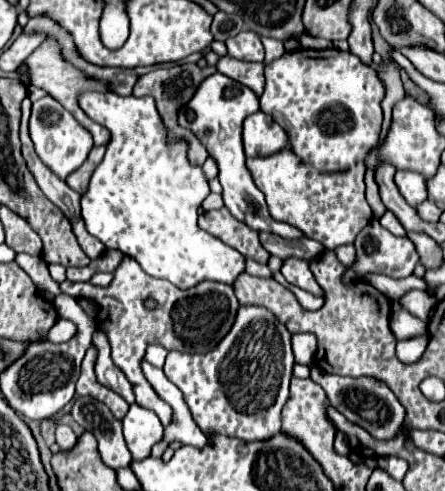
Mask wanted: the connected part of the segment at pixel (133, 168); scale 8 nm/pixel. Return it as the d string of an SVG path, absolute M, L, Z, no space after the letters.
M86 90L78 96L78 104L112 134L104 160L82 194L86 230L106 248L134 258L150 276L164 278L178 288L190 288L202 280L232 284L244 272L244 256L198 228L198 208L210 194L208 180L202 168L186 160L184 142L166 144L166 128L154 100Z

